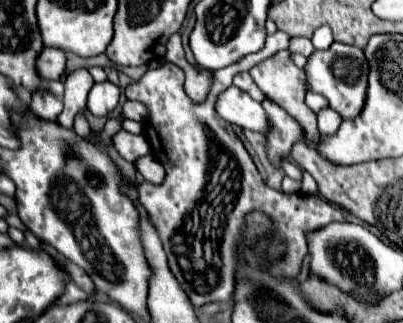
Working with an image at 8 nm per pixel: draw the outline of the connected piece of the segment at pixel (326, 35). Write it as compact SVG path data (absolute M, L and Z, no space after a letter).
M320 26L314 34L312 34L312 44L314 48L328 48L332 44L332 32L326 26Z

